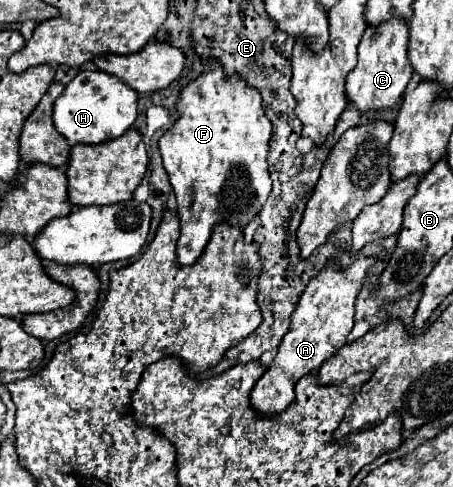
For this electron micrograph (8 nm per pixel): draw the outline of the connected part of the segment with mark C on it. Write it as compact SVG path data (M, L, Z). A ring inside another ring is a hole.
M390 18L380 26L368 26L358 44L358 66L348 74L346 96L360 114L390 110L402 102L402 94L412 78L408 60L408 26L402 18Z

